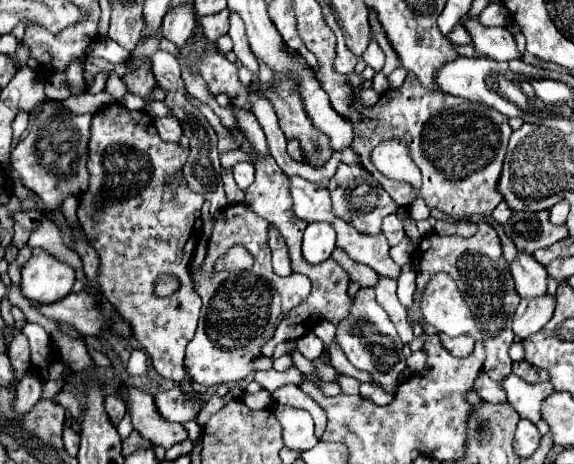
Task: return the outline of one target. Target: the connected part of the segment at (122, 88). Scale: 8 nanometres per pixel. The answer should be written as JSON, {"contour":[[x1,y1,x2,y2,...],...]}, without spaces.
{"contour":[[116,73,109,76,104,91,108,92,114,99,119,99,128,94,127,87]]}

